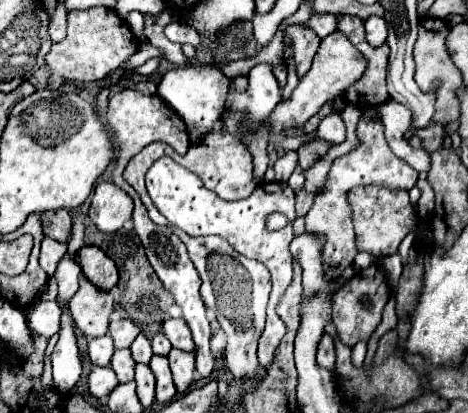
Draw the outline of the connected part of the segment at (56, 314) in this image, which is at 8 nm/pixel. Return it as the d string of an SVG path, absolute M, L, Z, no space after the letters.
M40 300L38 304L32 306L32 310L28 310L26 316L30 330L38 336L52 338L60 328L60 308L56 302Z

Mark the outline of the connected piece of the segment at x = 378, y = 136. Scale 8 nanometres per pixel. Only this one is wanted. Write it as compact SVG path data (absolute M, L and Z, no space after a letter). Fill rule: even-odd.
M362 116L356 128L356 136L360 144L350 154L344 154L332 162L330 172L326 176L326 184L322 190L316 192L314 204L306 214L306 230L320 232L326 236L322 260L328 278L338 278L348 266L352 266L358 254L358 248L354 246L354 226L352 226L352 208L348 204L348 192L356 186L382 186L388 190L410 190L418 180L418 172L412 166L408 166L404 160L394 156L394 152L386 144L384 126L378 118Z

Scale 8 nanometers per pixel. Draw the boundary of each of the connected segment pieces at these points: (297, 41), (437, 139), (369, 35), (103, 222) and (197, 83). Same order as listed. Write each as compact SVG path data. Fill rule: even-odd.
M290 24L284 30L284 40L290 40L292 60L296 64L296 76L302 78L310 70L310 64L312 64L316 50L318 50L320 38L306 24Z
M438 123L427 126L420 130L412 131L412 136L418 136L424 148L430 153L437 150L444 142L444 126Z
M370 16L368 20L364 20L364 28L366 28L366 40L370 46L382 46L386 42L388 26L384 18Z
M100 182L94 188L88 216L100 232L114 232L132 216L132 208L132 198L126 192L112 182Z
M200 60L198 64L192 66L168 70L158 84L158 96L164 98L186 122L192 144L198 144L220 120L224 112L226 94L228 94L228 78L222 74L218 64L212 64L212 60Z

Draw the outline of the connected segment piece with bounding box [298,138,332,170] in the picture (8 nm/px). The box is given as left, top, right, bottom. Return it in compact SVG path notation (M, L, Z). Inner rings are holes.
M314 138L312 142L308 142L308 144L304 144L300 150L298 150L298 156L300 156L300 168L302 170L308 170L318 158L322 158L328 150L332 148L332 144L330 142L326 142L326 140L320 140L320 138Z

